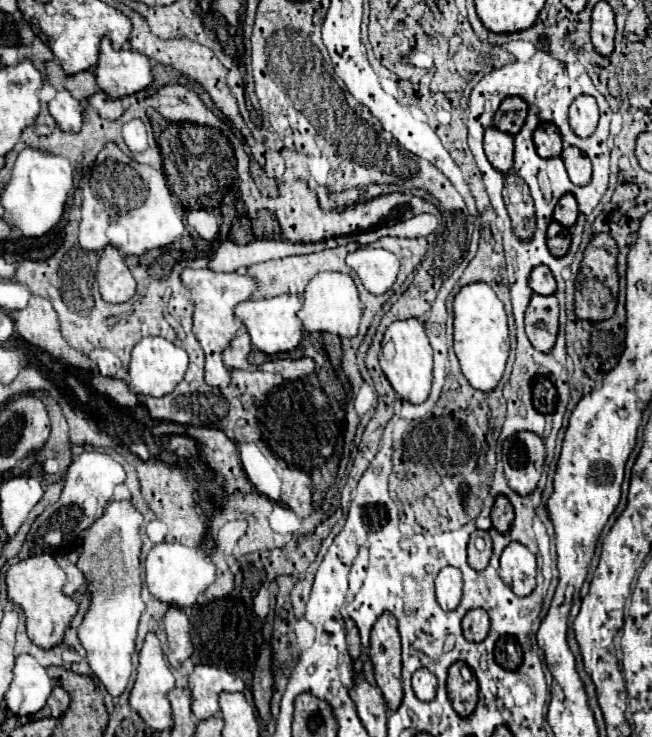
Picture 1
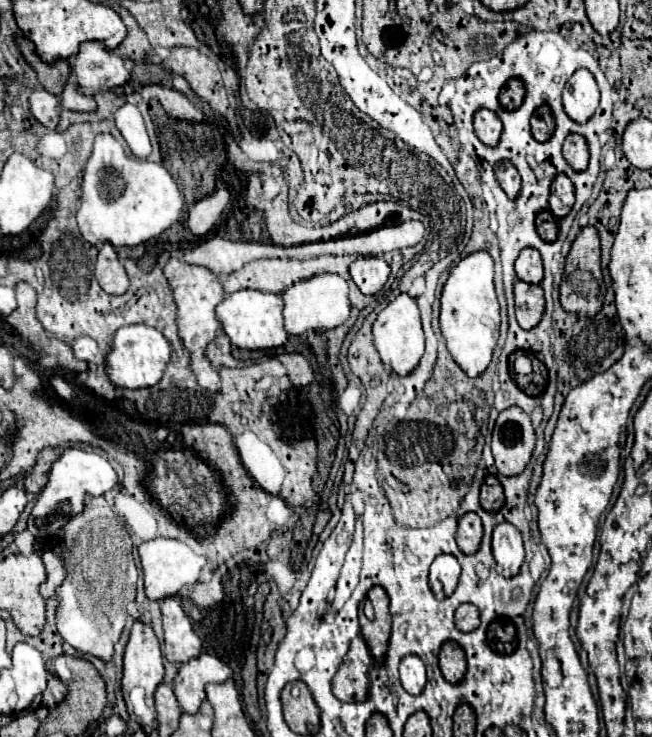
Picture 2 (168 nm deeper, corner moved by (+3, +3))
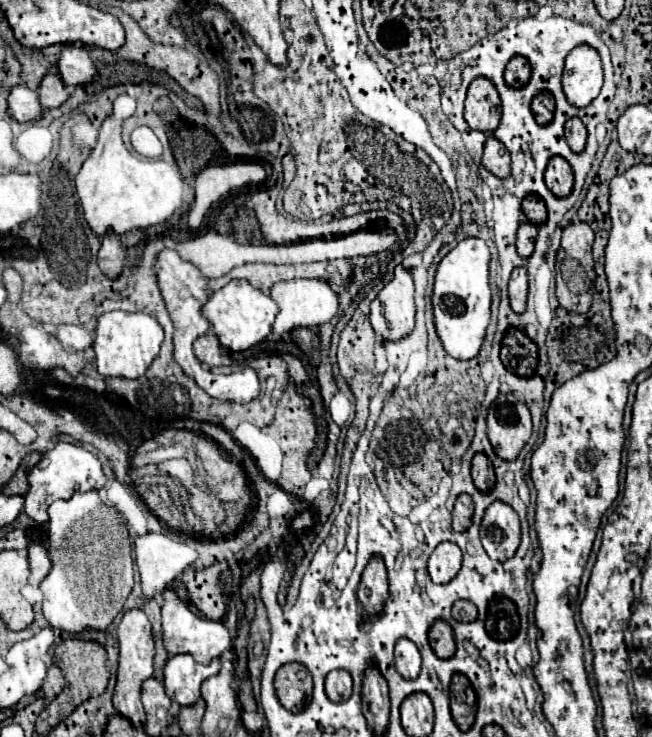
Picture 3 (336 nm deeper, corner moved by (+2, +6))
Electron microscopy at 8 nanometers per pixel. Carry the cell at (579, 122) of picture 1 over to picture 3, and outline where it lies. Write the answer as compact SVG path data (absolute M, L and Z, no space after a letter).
M576 46L564 64L562 88L570 104L588 106L602 88L602 60L594 46Z

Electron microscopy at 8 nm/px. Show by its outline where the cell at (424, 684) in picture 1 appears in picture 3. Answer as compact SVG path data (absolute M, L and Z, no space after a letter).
M400 638L396 642L396 650L394 650L394 660L396 660L396 670L400 672L402 678L406 680L414 680L420 674L420 652L416 648L416 644L408 638Z

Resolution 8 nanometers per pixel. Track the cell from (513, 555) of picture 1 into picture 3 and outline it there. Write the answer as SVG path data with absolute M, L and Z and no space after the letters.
M492 502L484 510L480 524L480 540L492 560L508 560L520 546L520 520L512 506Z

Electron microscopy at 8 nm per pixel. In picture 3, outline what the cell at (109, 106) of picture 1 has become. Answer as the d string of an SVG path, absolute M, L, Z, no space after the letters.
M48 72L40 82L38 96L40 96L42 108L58 108L60 104L64 104L68 100L68 90L62 84L62 80L58 78L58 74Z

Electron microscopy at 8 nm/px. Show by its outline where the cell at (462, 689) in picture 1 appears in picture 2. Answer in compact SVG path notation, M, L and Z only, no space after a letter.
M449 641L441 647L441 653L439 653L439 667L441 667L441 673L447 681L451 681L453 685L463 681L465 673L467 673L467 661L465 661L465 651Z

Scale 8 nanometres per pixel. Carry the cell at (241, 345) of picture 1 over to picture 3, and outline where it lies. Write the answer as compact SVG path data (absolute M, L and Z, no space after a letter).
M208 330L204 336L196 338L196 342L194 342L194 354L206 366L232 364L232 360L224 354L224 350L222 350L222 346L220 346L220 342L214 336L212 330Z

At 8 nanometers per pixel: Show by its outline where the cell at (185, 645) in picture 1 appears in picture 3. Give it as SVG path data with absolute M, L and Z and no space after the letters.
M164 590L162 592L162 634L164 634L164 648L170 656L174 654L192 654L198 664L208 666L212 658L218 658L224 650L232 648L232 640L228 630L224 628L222 622L210 620L210 618L200 618L196 616L178 596L174 590Z

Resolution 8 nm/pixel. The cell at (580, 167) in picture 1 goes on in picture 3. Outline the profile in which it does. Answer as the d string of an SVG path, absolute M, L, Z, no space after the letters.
M570 118L566 124L564 124L564 136L566 136L566 142L568 146L574 150L574 152L582 152L584 146L586 146L586 128L582 124L580 118Z

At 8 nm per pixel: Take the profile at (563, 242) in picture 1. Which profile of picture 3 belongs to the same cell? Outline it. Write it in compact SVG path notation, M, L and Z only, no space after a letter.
M528 194L522 202L522 212L532 224L542 224L546 222L546 206L544 200L538 194Z

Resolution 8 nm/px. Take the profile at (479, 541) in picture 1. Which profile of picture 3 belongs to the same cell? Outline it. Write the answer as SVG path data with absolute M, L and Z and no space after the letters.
M460 494L454 504L454 510L452 510L452 528L456 532L464 532L472 524L472 520L470 520L472 512L474 512L472 498L468 494Z

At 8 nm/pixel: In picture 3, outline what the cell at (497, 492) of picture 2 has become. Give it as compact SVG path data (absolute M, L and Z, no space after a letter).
M478 452L474 454L472 458L472 466L470 466L470 472L472 472L472 480L476 484L478 490L486 492L494 486L496 482L496 474L494 474L494 466L490 462L490 458L484 454L484 452Z

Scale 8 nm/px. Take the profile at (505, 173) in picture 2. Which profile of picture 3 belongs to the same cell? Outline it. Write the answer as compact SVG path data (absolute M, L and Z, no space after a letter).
M488 134L486 142L484 142L484 156L482 156L482 166L500 176L500 178L506 178L510 174L510 154L506 150L506 146L492 138L492 134Z

